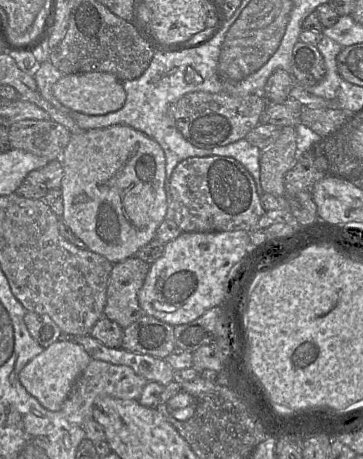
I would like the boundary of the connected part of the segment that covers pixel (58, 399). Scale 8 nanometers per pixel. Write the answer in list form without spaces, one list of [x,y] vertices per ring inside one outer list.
[[[56,341],[31,359],[20,371],[22,386],[49,411],[60,411],[72,386],[92,360],[82,345],[72,341]]]

